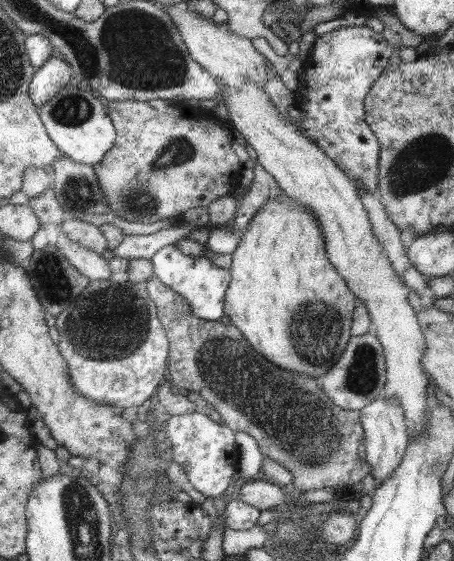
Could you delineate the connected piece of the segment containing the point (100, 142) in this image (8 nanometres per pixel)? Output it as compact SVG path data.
M68 84L40 107L39 115L47 135L64 158L94 167L104 159L118 137L110 117L106 117L104 107L90 89L83 90Z

